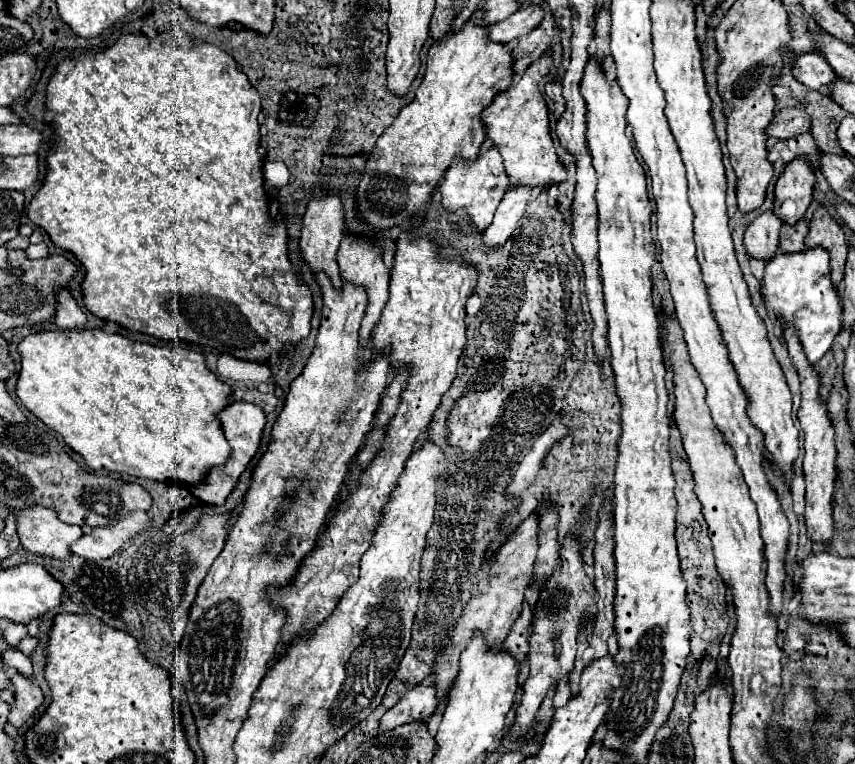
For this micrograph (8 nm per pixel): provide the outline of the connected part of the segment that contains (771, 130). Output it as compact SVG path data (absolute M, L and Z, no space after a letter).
M800 107L782 109L772 119L772 125L768 127L768 137L790 139L800 133L806 133L810 129L810 123L812 123L812 119L804 109L800 109Z

